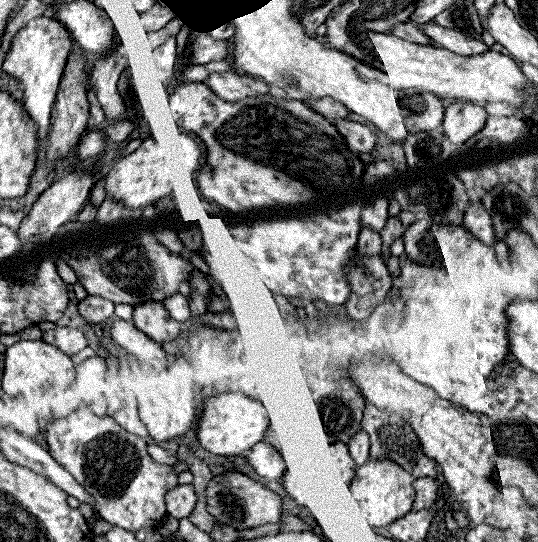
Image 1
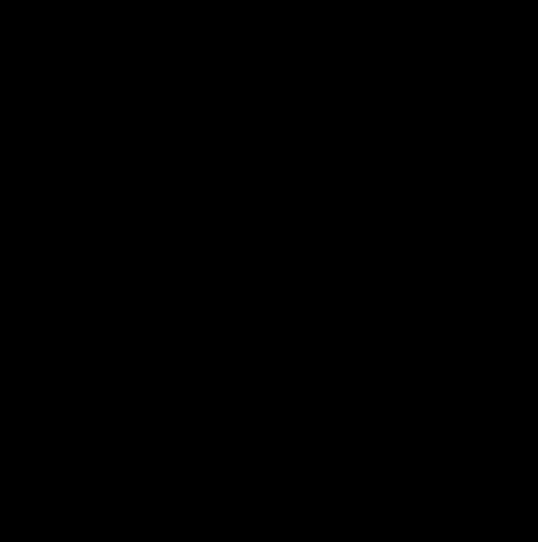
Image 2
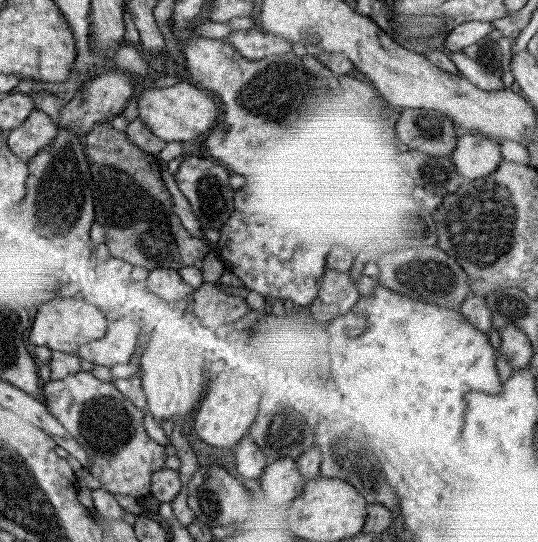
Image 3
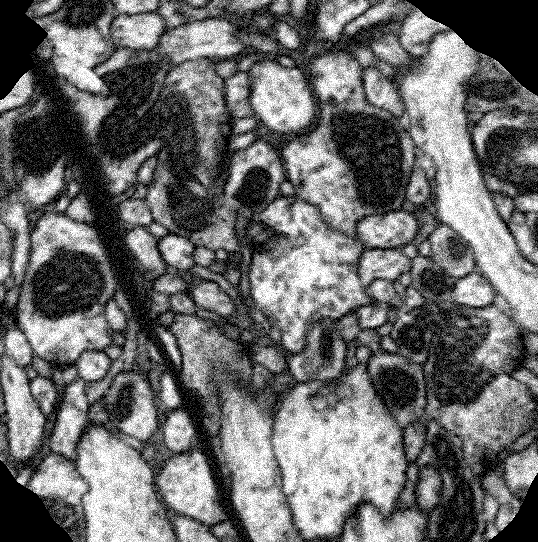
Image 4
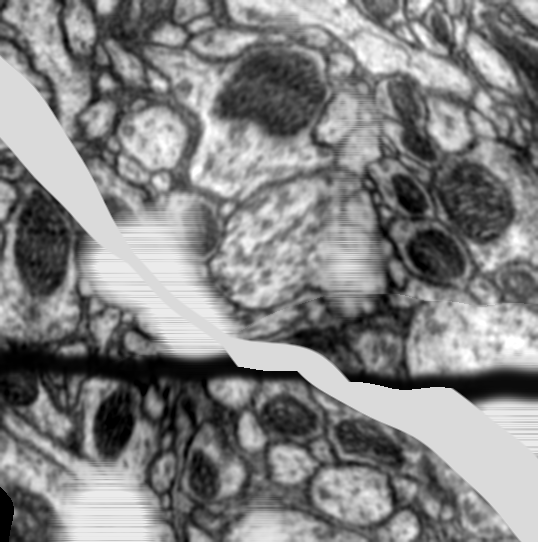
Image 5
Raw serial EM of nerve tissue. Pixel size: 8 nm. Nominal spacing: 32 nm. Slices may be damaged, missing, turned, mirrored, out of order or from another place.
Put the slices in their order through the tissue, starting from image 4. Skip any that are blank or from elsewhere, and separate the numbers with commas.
4, 1, 3, 5

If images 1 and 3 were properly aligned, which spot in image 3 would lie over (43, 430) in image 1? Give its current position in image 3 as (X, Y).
(40, 385)

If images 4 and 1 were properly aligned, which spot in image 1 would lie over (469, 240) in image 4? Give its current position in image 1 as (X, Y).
(412, 85)

